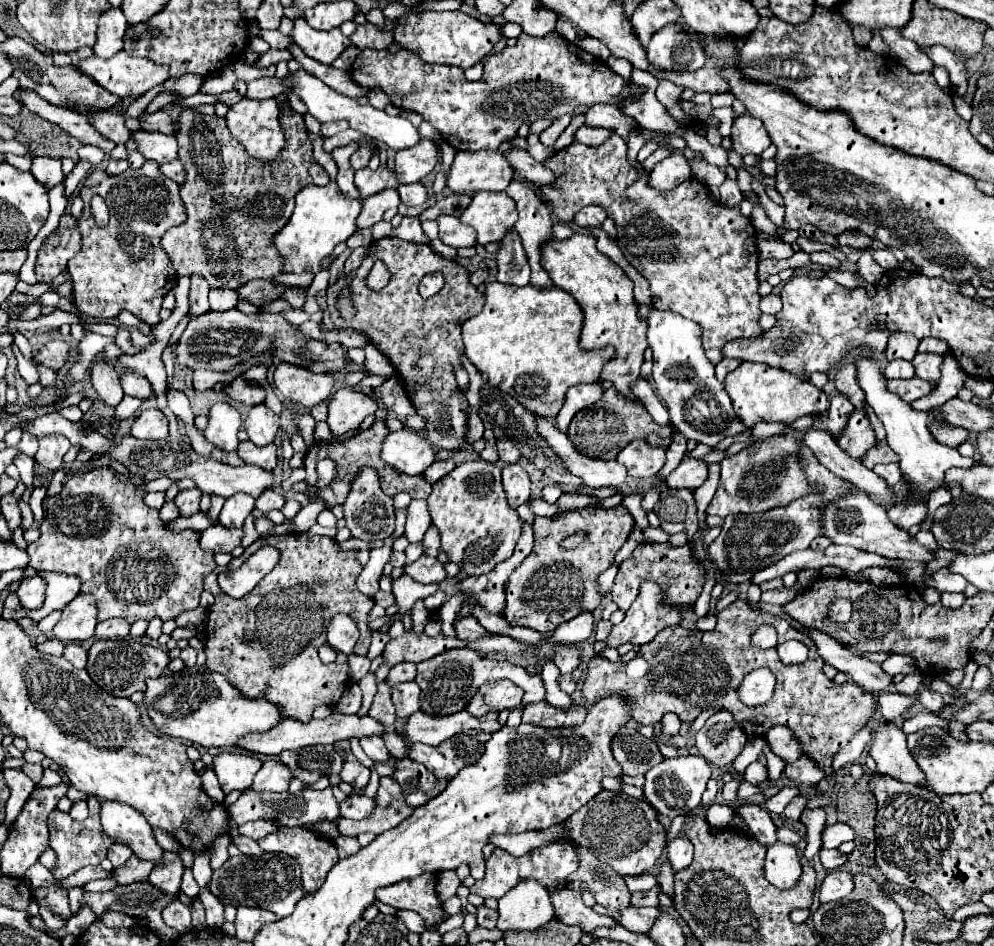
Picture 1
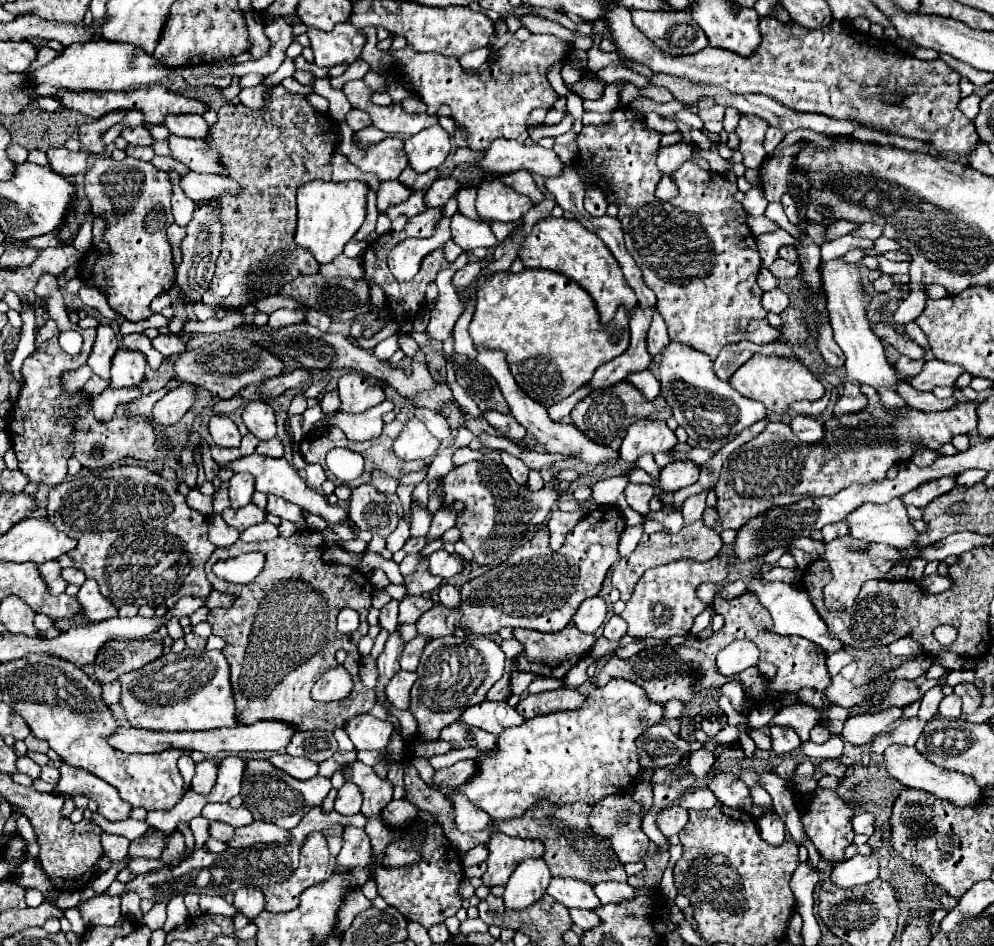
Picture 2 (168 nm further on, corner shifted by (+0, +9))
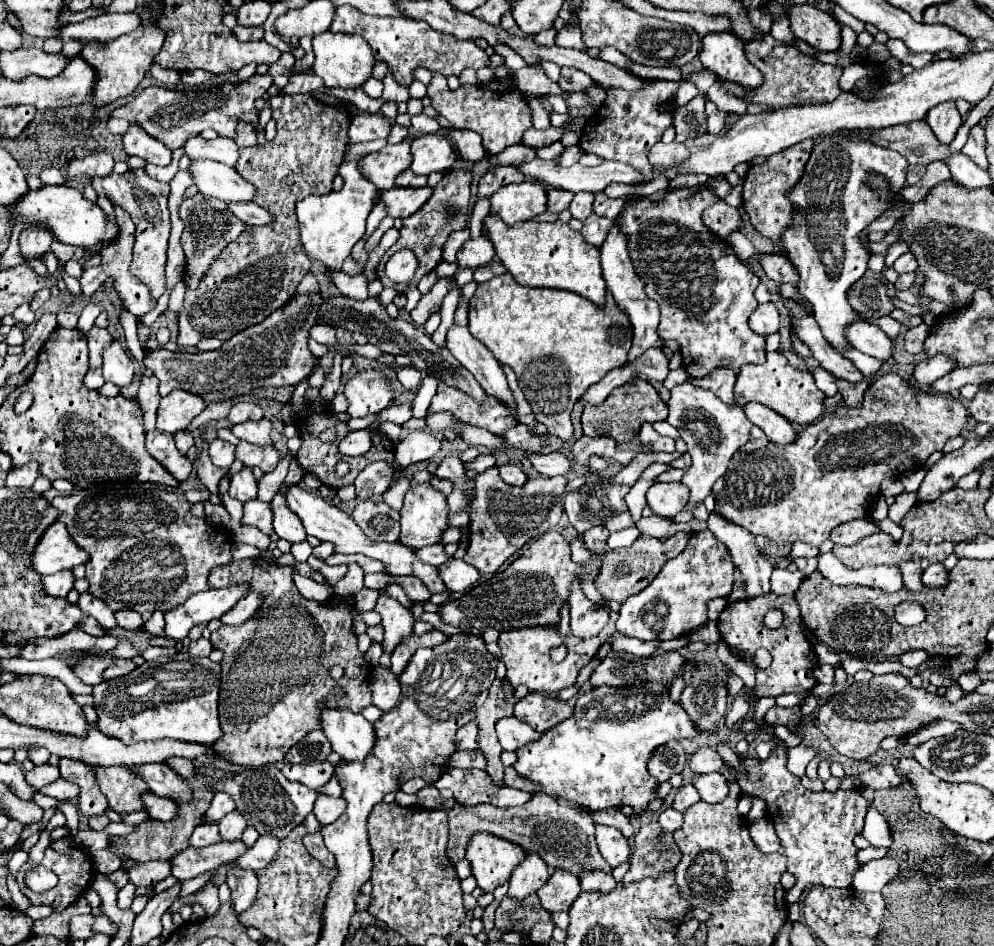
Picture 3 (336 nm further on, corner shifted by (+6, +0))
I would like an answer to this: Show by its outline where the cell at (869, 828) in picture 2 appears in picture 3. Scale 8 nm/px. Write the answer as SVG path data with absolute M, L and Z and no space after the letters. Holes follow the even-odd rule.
M871 804L864 819L864 829L860 833L872 847L890 847L890 831L886 819Z

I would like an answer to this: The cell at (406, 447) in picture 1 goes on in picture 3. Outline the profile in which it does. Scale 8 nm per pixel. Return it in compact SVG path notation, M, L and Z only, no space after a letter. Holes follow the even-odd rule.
M414 429L396 445L396 463L408 467L412 463L432 459L440 449L440 441L426 429Z

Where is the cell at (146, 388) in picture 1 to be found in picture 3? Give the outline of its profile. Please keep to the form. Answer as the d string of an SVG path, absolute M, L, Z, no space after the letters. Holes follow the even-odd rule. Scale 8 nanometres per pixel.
M118 341L108 345L102 357L104 357L102 371L106 381L112 381L118 387L126 387L134 381L134 361Z

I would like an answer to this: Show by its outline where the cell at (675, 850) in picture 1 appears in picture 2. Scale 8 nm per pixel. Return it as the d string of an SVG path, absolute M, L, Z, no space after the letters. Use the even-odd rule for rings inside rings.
M668 806L664 808L658 818L656 818L656 826L660 828L660 832L668 838L674 834L680 834L680 830L686 826L688 822L688 811L680 806Z

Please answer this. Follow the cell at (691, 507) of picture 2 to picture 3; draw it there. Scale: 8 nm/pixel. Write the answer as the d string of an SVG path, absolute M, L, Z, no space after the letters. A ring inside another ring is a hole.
M686 379L684 383L676 385L670 391L668 409L670 409L670 415L666 421L678 429L692 457L692 465L686 469L682 483L690 487L690 499L684 509L694 511L696 505L702 503L712 493L712 485L718 477L724 475L730 457L750 439L752 423L742 411L742 407L720 401L710 389L692 385L692 379Z

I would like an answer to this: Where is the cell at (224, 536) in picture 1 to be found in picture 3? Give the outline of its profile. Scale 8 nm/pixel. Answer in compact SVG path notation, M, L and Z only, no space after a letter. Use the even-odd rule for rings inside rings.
M258 499L244 503L244 515L242 515L242 525L252 525L260 529L264 535L272 535L272 513L270 513L270 503L260 503Z

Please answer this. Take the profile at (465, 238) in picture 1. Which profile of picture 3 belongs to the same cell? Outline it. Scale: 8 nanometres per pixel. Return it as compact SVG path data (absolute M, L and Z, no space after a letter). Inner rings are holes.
M476 237L476 239L468 239L464 241L462 249L458 251L458 265L460 267L470 267L470 269L478 269L486 263L490 263L494 257L494 247L492 241L486 237Z

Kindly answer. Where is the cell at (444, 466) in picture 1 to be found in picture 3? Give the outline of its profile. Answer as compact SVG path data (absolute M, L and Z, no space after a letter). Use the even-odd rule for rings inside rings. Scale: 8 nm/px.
M480 453L476 459L472 459L472 461L466 461L466 463L464 463L464 467L466 467L466 469L476 471L476 473L486 471L486 469L488 469L488 467L492 467L492 465L496 465L496 457L494 457L492 453Z

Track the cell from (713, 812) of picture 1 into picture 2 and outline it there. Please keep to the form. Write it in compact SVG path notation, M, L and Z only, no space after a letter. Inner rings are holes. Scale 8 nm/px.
M708 786L694 788L684 794L684 808L686 810L704 810L704 808L712 808L714 804L716 804L716 796L710 792Z

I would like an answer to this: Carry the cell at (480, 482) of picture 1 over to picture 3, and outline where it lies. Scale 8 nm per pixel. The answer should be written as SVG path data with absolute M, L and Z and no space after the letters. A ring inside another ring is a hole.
M496 465L484 473L478 473L474 477L474 489L468 499L470 543L464 561L474 565L484 577L494 575L500 565L522 545L526 545L530 539L540 537L560 521L562 493L566 483L566 477L538 477L528 479L522 487L512 487L500 479Z

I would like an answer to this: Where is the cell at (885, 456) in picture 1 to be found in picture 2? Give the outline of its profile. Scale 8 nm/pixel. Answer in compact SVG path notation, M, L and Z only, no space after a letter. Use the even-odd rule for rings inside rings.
M868 388L868 406L860 412L844 414L844 416L830 416L824 422L826 434L820 444L804 444L796 438L796 434L790 430L784 422L770 422L762 434L758 434L748 444L740 446L730 454L730 458L724 462L724 468L720 470L720 480L716 482L716 496L718 496L718 514L724 528L738 530L744 526L750 518L760 516L772 508L778 506L790 506L804 498L820 498L820 496L834 496L836 492L844 490L850 484L872 484L886 478L886 472L894 464L902 464L904 460L912 458L912 452L916 452L916 444L922 444L924 448L938 450L942 444L950 442L956 434L968 434L976 428L976 404L970 400L958 402L954 408L942 410L942 412L922 412L904 408L904 412L892 412L890 408L884 408L880 404L880 398L872 388Z

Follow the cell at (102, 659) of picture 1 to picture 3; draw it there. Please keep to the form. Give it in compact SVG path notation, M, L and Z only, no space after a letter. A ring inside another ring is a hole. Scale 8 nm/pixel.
M116 659L116 661L104 671L104 679L114 679L114 677L128 675L134 667L136 667L136 665L134 665L134 661L130 661L130 659Z

